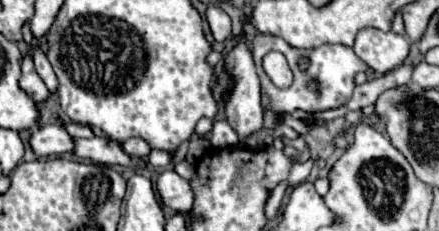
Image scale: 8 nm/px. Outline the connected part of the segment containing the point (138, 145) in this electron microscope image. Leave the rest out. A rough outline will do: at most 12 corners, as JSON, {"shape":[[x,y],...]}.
{"shape":[[141,138],[127,140],[125,152],[139,158],[149,156],[151,146]]}

